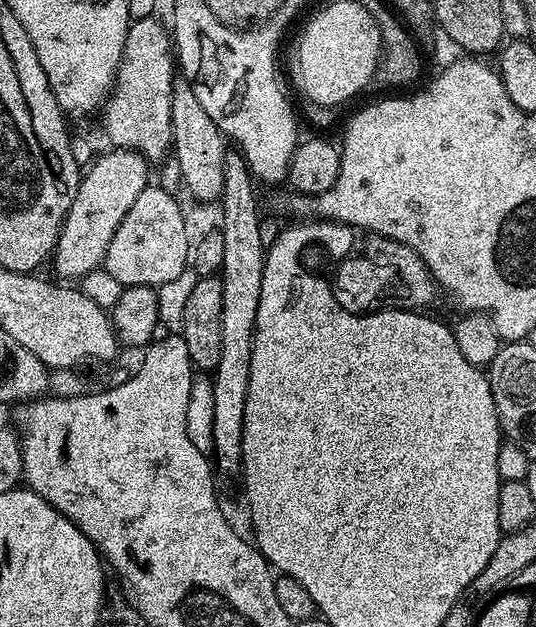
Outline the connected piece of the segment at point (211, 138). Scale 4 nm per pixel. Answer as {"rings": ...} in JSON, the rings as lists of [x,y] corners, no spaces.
{"rings":[[[181,74],[175,75],[172,82],[172,130],[172,156],[178,159],[178,172],[182,175],[187,190],[198,202],[217,201],[224,186],[224,162],[228,140],[216,126],[216,122],[208,118],[208,110],[200,106],[200,98],[196,98],[194,85]]]}

